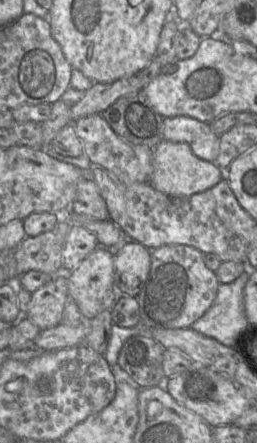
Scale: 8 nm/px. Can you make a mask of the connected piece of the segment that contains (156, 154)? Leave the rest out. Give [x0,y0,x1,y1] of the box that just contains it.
[149,140,222,197]

